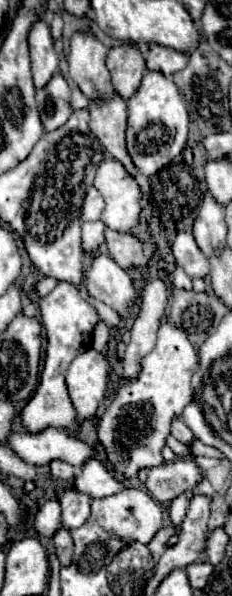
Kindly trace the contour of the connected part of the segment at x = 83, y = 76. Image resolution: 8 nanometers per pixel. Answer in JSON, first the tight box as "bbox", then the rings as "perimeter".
{"bbox":[70,31,110,99],"perimeter":[[[76,31],[70,41],[70,77],[88,99],[110,97],[110,73],[106,69],[108,49],[94,37],[92,31]]]}

